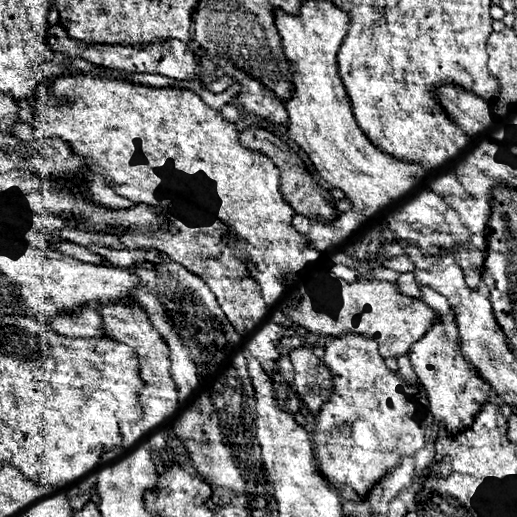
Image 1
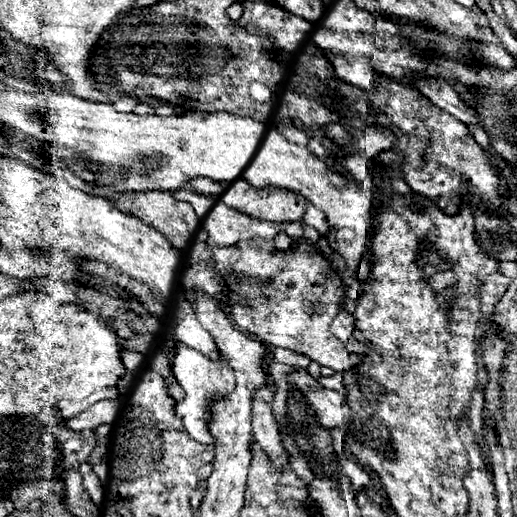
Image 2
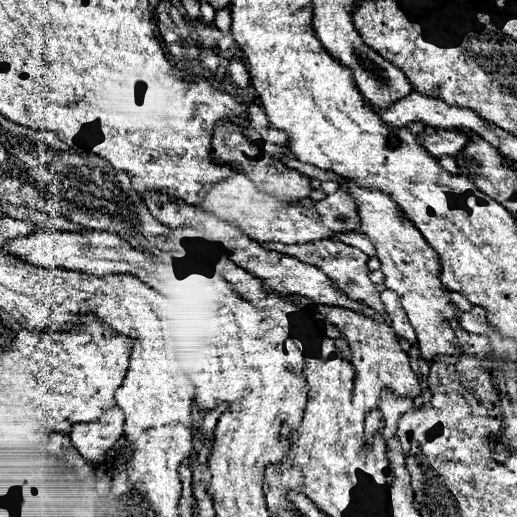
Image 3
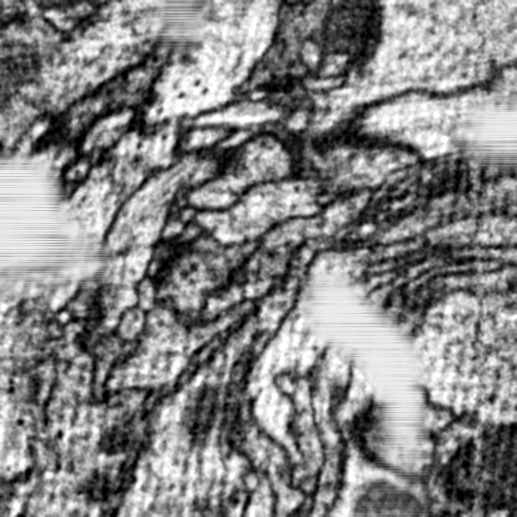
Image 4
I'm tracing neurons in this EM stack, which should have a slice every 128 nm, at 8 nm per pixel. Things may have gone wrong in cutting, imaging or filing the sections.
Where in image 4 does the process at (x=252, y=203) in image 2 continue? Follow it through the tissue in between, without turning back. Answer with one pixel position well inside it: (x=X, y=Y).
(x=264, y=159)

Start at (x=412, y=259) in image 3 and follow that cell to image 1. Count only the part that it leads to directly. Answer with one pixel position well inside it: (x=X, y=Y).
(x=455, y=391)

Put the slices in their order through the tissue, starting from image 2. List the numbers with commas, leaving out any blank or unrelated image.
2, 4, 3, 1

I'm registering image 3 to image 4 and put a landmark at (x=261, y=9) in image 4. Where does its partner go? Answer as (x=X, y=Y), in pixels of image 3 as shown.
(x=249, y=10)

